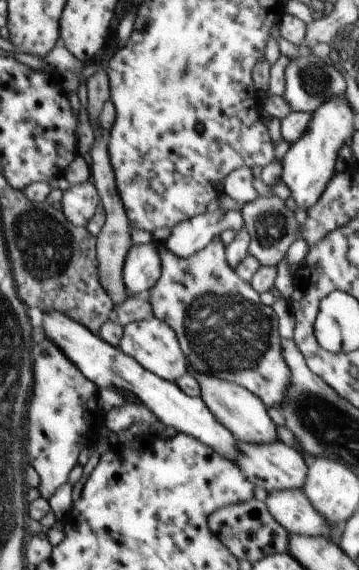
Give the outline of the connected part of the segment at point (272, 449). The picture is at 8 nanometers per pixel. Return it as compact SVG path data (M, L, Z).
M278 440L275 443L267 443L267 445L237 442L237 451L239 453L235 457L234 465L237 465L244 476L257 487L263 488L267 492L303 489L308 475L308 467L305 465L299 450L287 447Z

